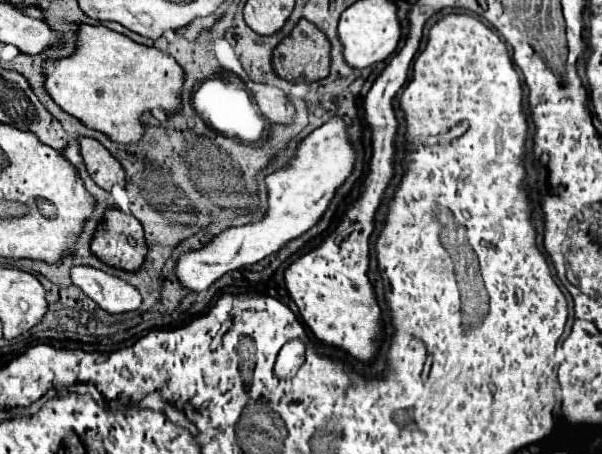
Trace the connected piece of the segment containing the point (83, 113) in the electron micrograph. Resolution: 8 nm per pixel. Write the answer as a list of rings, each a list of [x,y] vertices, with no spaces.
[[[82,26],[78,52],[70,58],[50,62],[48,78],[46,78],[48,94],[64,112],[78,118],[86,128],[98,130],[106,134],[110,140],[120,142],[120,144],[134,144],[138,142],[138,138],[142,138],[146,114],[154,110],[176,114],[180,110],[182,86],[184,86],[184,70],[178,66],[178,62],[172,56],[152,46],[136,44],[128,36],[112,32],[106,26]]]

